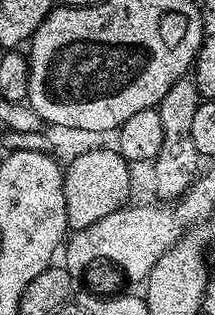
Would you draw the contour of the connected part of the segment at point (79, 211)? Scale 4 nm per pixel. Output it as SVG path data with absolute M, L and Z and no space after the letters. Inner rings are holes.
M117 150L88 151L64 165L61 193L70 229L92 226L99 218L107 218L107 214L115 214L115 210L130 203L129 187L133 184L133 176L129 168L130 161Z

